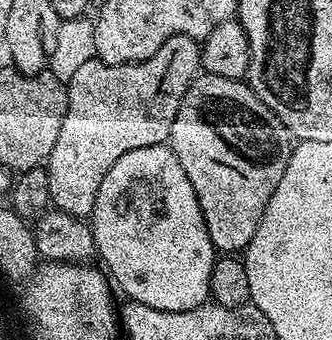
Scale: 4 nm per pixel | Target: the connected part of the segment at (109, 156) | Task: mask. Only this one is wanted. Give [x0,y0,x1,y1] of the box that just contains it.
[45,35,201,217]

